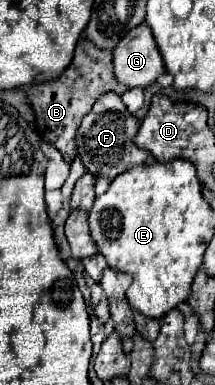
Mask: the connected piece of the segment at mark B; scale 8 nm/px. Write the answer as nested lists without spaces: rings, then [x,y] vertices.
[[[80,39],[86,45],[78,45],[76,53],[80,53],[80,65],[66,71],[62,77],[54,81],[46,81],[40,85],[30,85],[26,87],[28,99],[32,103],[34,115],[36,115],[36,131],[44,141],[50,141],[64,157],[64,161],[72,161],[76,157],[76,147],[74,147],[74,135],[76,127],[80,125],[80,119],[92,109],[96,99],[106,93],[106,91],[116,91],[124,93],[126,87],[120,85],[114,77],[112,71],[112,55],[108,49],[98,49],[94,47],[88,39]]]

